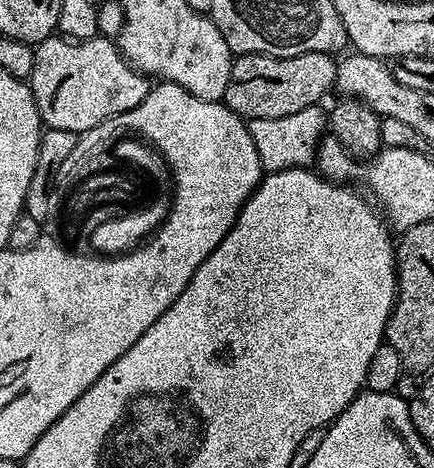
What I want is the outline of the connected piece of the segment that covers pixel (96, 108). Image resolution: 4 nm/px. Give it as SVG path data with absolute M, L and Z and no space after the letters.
M64 36L44 38L33 46L35 52L35 68L31 68L28 78L29 88L33 91L33 99L42 123L50 130L62 130L78 136L91 128L119 116L123 112L131 112L135 104L139 104L149 95L151 82L141 71L133 69L129 61L117 48L116 41L109 42L104 36L74 40Z

